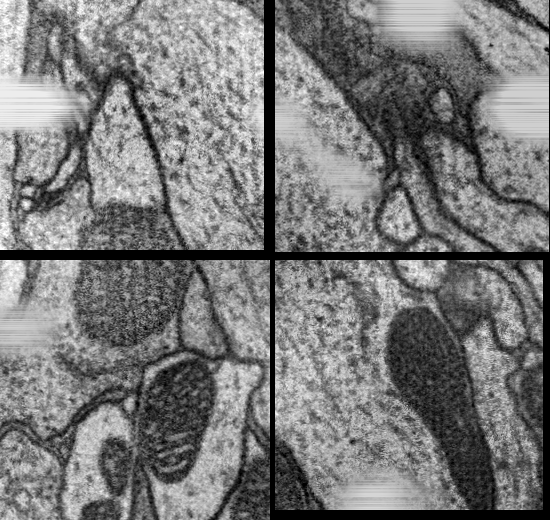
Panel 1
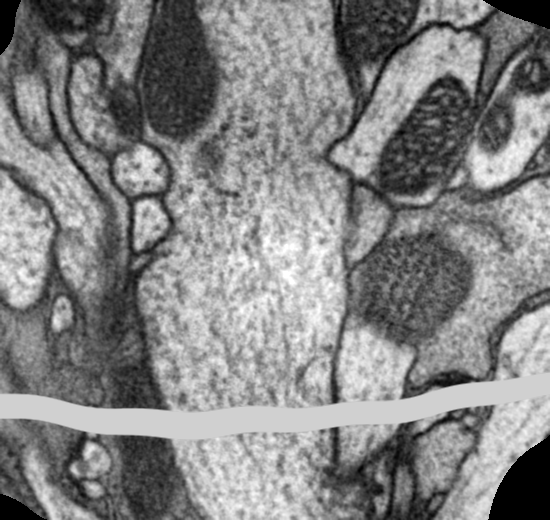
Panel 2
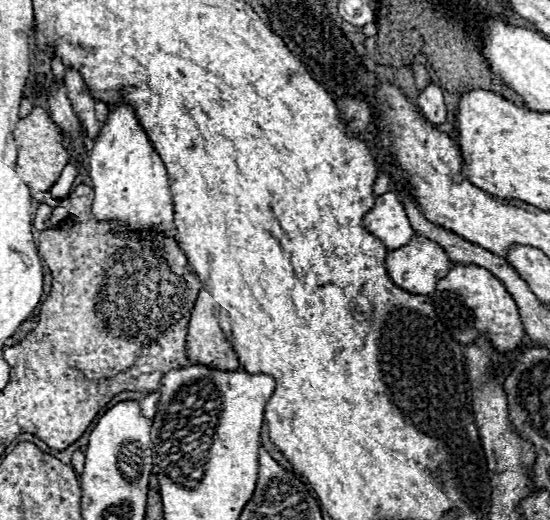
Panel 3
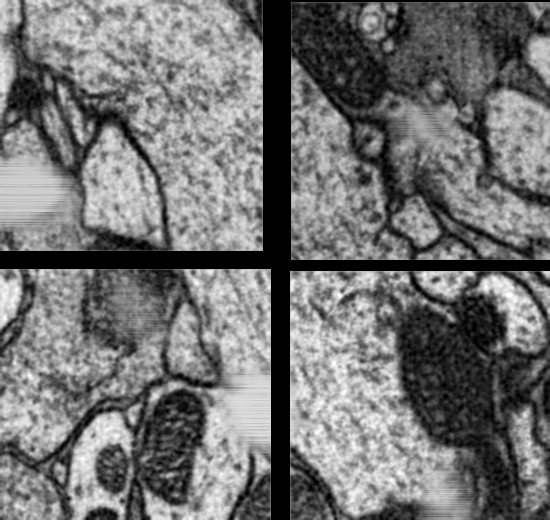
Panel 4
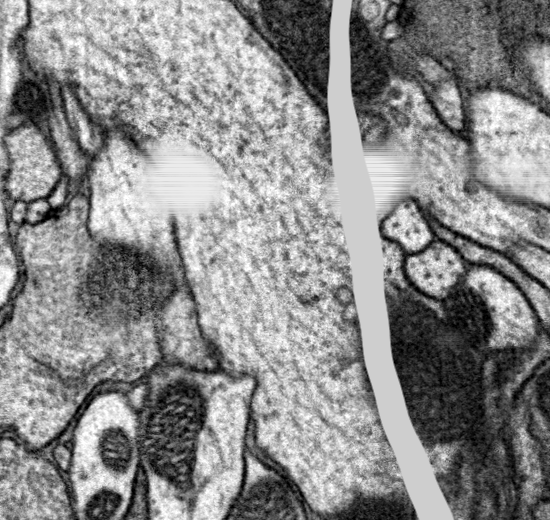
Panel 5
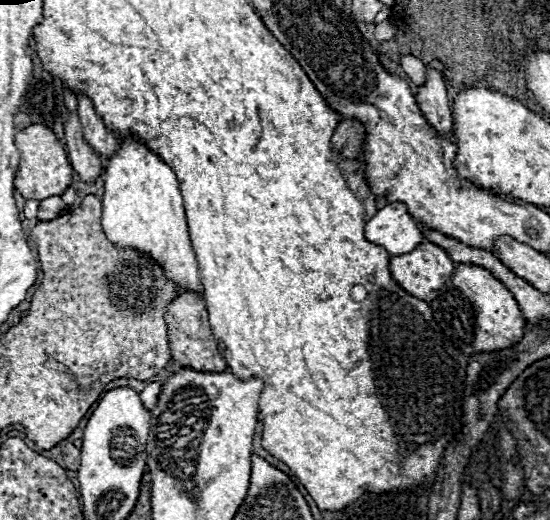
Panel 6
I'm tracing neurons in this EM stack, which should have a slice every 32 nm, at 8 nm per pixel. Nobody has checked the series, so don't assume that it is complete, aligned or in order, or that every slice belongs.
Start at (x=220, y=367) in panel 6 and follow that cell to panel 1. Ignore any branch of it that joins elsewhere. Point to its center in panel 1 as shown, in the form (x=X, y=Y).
(x=199, y=331)

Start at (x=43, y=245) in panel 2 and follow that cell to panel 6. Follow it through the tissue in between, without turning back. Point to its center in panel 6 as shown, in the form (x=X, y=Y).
(x=502, y=144)

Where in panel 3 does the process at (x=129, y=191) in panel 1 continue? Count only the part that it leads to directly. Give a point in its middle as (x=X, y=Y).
(x=132, y=185)

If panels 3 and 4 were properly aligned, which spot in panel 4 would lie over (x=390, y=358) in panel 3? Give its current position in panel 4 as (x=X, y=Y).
(x=418, y=367)

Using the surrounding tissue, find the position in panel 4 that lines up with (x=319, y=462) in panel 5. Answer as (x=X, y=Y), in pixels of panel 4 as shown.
(x=348, y=463)

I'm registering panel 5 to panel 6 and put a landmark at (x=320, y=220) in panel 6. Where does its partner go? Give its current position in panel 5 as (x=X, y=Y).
(x=304, y=223)

